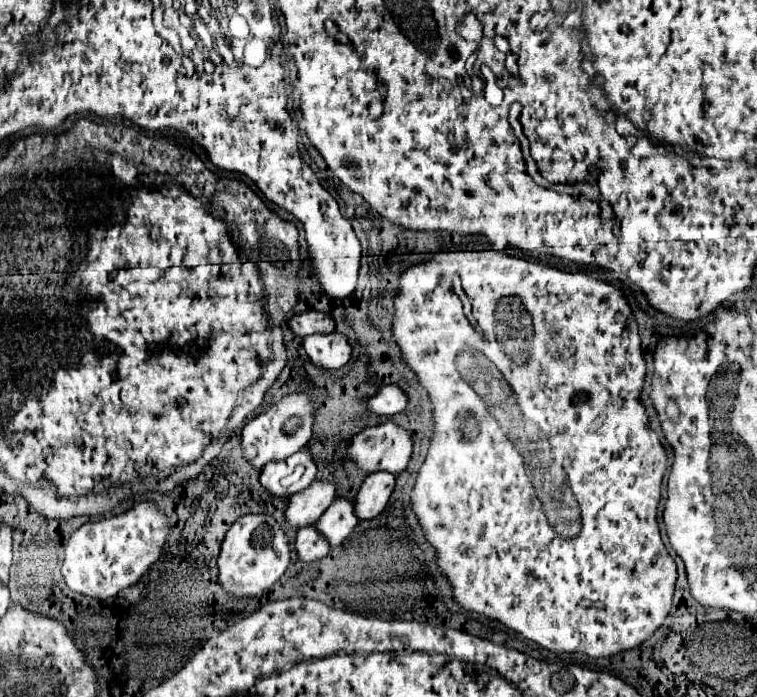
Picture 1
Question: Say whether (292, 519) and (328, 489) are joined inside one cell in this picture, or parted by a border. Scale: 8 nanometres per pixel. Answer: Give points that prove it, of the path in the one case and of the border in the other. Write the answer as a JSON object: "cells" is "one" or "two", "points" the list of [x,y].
{"cells":"one","points":[[300,515]]}

